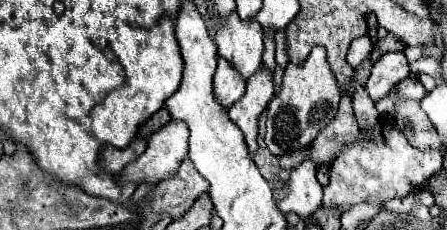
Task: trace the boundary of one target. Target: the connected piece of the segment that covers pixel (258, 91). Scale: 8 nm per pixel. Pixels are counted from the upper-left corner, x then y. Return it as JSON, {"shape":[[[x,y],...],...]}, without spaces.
{"shape":[[[262,68],[250,82],[246,82],[246,94],[228,110],[230,120],[242,130],[250,156],[254,158],[258,152],[258,118],[266,110],[268,102],[274,96],[272,76]]]}

